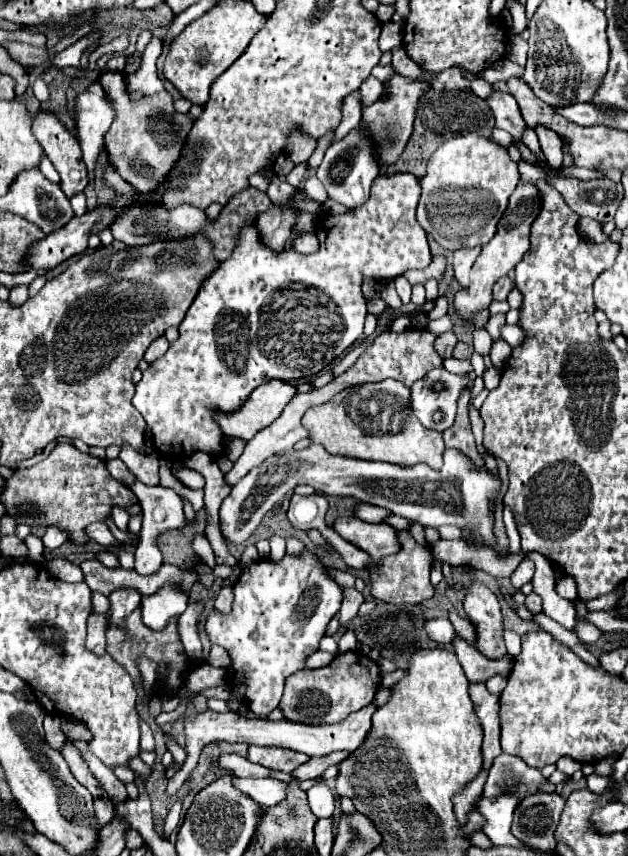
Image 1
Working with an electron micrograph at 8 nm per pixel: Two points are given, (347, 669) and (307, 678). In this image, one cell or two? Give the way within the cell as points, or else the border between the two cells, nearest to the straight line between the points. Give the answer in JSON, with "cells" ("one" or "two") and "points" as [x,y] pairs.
{"cells":"one","points":[[327,672]]}

